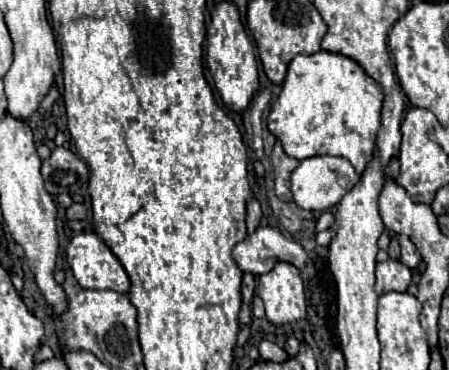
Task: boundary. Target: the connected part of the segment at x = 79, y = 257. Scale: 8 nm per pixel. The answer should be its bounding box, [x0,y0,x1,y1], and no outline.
[66,232,130,292]

